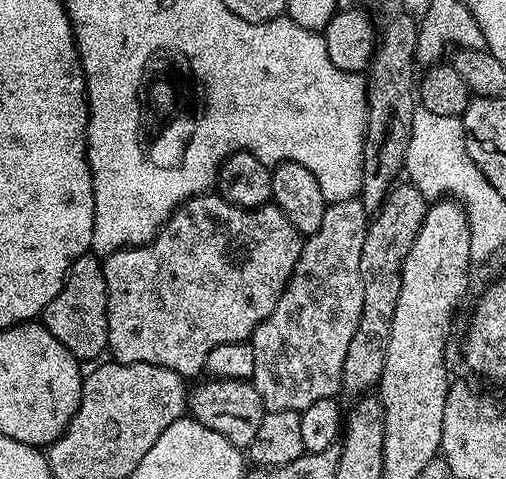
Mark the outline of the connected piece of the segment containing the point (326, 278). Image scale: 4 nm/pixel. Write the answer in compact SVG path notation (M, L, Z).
M361 198L329 204L320 229L303 242L294 276L286 282L276 309L254 330L252 346L256 365L252 382L266 411L300 413L315 401L333 399L342 391L344 359L348 357L348 345L352 345L352 337L356 337L356 325L360 325L360 313L364 309L360 261L367 226L368 212Z

